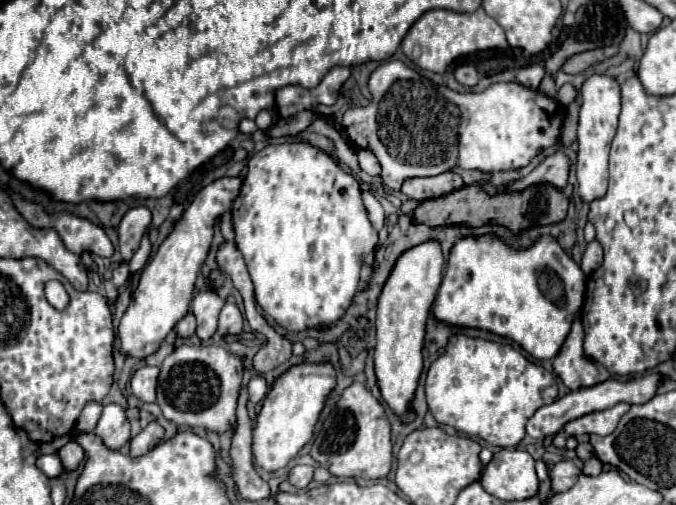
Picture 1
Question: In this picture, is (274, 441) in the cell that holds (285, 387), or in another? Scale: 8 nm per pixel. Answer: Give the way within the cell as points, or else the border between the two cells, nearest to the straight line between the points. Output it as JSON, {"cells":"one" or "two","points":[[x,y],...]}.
{"cells":"one","points":[[281,438]]}

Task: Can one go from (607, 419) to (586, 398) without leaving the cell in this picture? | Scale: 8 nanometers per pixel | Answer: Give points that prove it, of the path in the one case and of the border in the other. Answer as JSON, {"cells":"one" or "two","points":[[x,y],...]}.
{"cells":"two","points":[[555,435],[568,422],[576,420],[576,418],[581,418],[592,412],[606,410],[606,408],[612,408],[612,406],[622,402],[630,405]]}

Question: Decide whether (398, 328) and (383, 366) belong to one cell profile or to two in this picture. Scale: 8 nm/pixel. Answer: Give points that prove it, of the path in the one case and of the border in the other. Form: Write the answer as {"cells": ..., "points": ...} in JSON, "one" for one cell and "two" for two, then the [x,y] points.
{"cells":"one","points":[[389,345]]}

